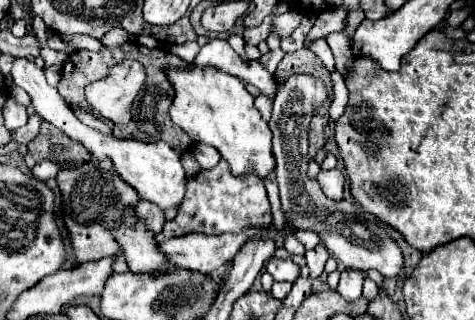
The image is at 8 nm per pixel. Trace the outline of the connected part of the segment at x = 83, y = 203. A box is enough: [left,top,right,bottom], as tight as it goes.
[56,160,138,266]

